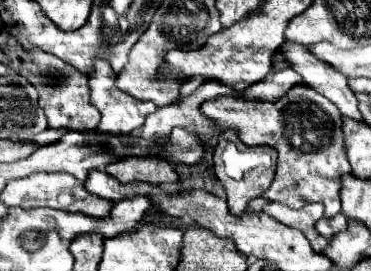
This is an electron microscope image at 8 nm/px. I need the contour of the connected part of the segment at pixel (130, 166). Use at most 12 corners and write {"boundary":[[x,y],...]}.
{"boundary":[[125,157],[105,167],[121,183],[175,183],[175,169],[151,157]]}

